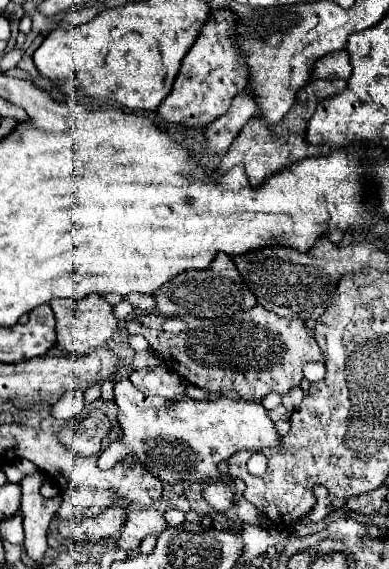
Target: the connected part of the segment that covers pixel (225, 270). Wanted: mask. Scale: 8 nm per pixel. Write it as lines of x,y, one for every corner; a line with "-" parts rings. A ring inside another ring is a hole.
216,253
212,267
208,269
192,269
186,273
176,275
166,285
154,293
156,309
164,317
232,317
238,311
252,309
256,305
256,297
246,289
246,283
242,281
238,269
232,263
232,257
226,253

